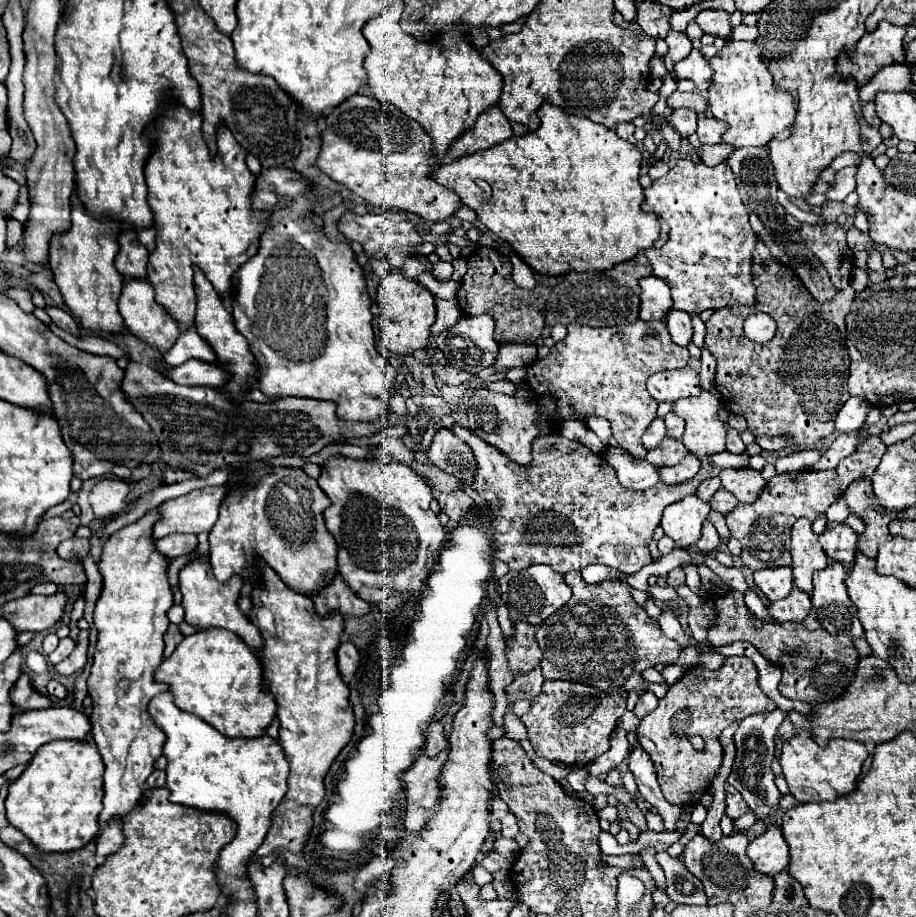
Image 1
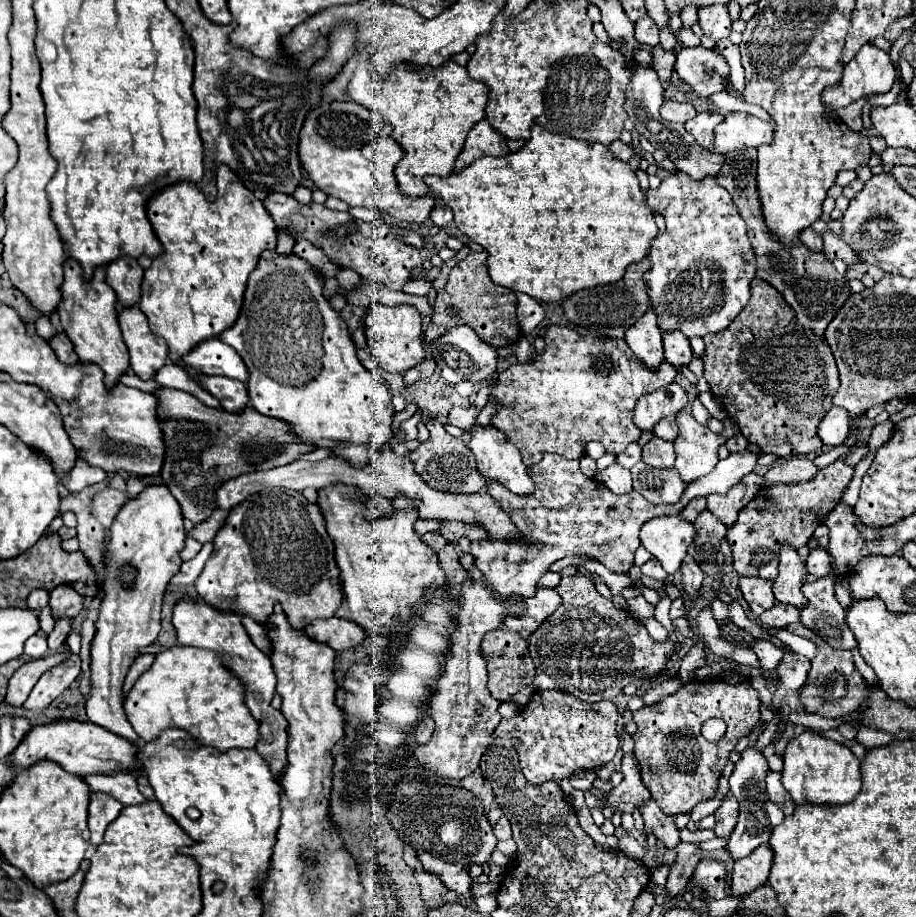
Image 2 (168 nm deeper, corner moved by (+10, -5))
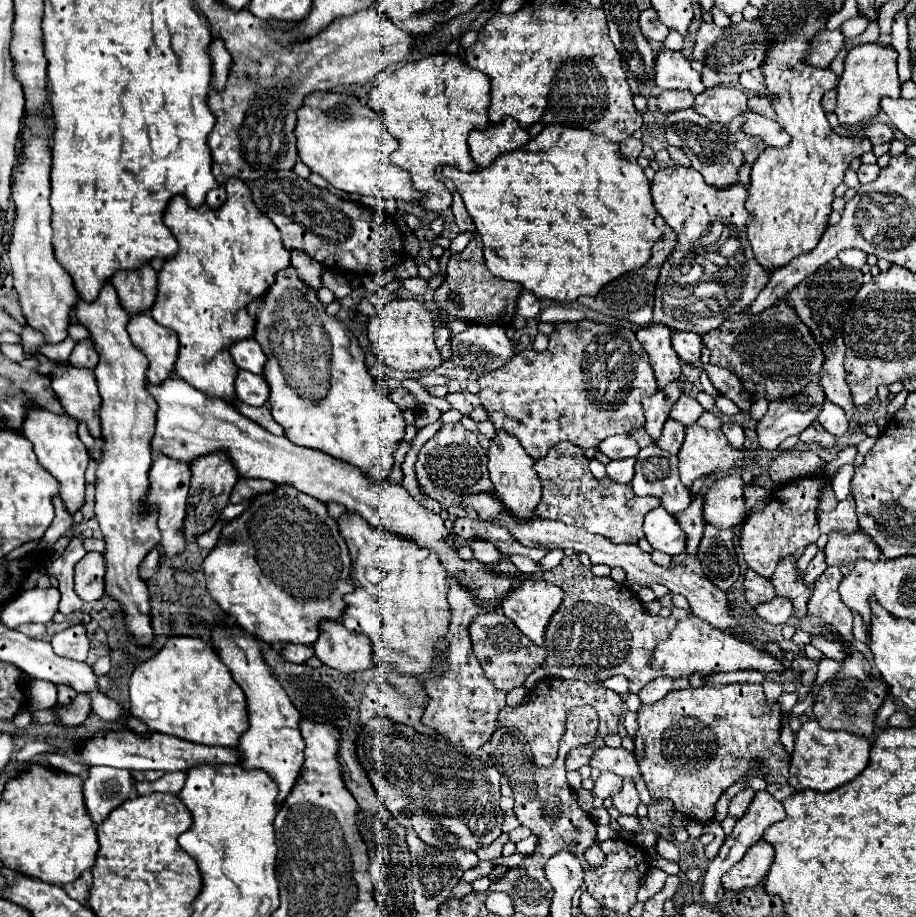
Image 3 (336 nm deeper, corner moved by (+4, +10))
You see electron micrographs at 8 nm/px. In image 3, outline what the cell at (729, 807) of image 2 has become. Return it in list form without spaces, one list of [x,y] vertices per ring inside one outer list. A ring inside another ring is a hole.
[[[745,788],[745,790],[741,790],[741,792],[731,800],[731,804],[729,804],[729,814],[727,814],[727,818],[721,822],[725,834],[733,832],[735,822],[737,822],[737,820],[747,812],[747,808],[749,808],[753,796],[755,796],[755,792],[753,792],[751,788]]]

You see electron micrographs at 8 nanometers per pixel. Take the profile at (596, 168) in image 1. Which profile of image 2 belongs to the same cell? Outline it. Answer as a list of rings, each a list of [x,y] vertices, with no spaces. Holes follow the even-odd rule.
[[[539,125],[533,127],[531,139],[519,151],[509,153],[505,157],[483,157],[483,159],[471,163],[471,167],[465,167],[459,173],[451,173],[447,177],[433,177],[431,175],[431,177],[425,179],[425,183],[427,183],[431,193],[441,197],[443,203],[453,209],[455,225],[459,227],[459,231],[465,233],[471,241],[485,247],[485,251],[489,253],[487,265],[489,265],[491,279],[497,285],[503,285],[511,291],[523,291],[523,293],[535,297],[537,301],[563,301],[573,291],[581,291],[581,289],[587,289],[587,287],[619,281],[623,277],[627,265],[637,263],[637,261],[641,261],[649,255],[651,239],[657,235],[657,225],[655,225],[655,219],[653,219],[653,211],[645,205],[645,191],[639,187],[637,175],[635,175],[635,171],[631,169],[629,163],[615,159],[613,153],[607,147],[603,147],[601,143],[583,143],[581,139],[573,139],[573,137],[559,135],[559,133],[549,133],[547,129],[543,129]]]

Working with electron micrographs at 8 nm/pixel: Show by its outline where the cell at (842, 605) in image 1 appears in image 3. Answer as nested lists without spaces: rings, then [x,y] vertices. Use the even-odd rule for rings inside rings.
[[[831,566],[827,568],[821,578],[813,586],[813,594],[809,600],[809,612],[821,618],[821,622],[829,624],[835,632],[839,632],[845,640],[853,640],[851,636],[851,624],[853,624],[853,614],[851,610],[843,604],[837,588],[841,582],[841,572]]]

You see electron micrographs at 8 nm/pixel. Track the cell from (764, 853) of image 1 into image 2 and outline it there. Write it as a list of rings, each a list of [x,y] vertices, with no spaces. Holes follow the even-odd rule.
[[[759,845],[747,859],[737,859],[733,867],[731,893],[747,895],[767,883],[773,865],[773,851],[769,845]]]

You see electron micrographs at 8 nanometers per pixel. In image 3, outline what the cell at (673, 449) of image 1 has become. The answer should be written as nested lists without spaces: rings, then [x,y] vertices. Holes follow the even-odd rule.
[[[669,418],[665,422],[665,428],[663,428],[663,434],[661,438],[657,440],[657,446],[669,454],[677,454],[681,444],[683,444],[683,438],[685,438],[685,426],[679,424],[677,420]]]

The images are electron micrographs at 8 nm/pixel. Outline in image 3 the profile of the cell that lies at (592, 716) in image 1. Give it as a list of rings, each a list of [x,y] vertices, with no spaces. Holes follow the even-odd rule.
[[[543,678],[531,690],[527,702],[523,702],[521,706],[513,706],[513,708],[505,706],[501,710],[501,714],[499,714],[499,722],[503,726],[517,728],[525,736],[525,740],[531,746],[533,760],[535,760],[537,766],[549,766],[557,758],[557,748],[559,748],[559,740],[561,740],[563,732],[565,732],[565,718],[567,718],[569,708],[581,706],[581,704],[589,704],[589,706],[593,706],[597,710],[597,714],[599,714],[599,726],[597,736],[595,736],[595,740],[589,746],[581,746],[581,748],[569,750],[565,766],[567,766],[567,770],[577,770],[577,768],[589,764],[591,754],[605,745],[603,738],[609,732],[617,734],[617,724],[619,724],[621,706],[623,706],[623,700],[621,700],[621,696],[617,692],[607,690],[601,684],[585,684],[585,682],[563,680],[563,678]]]

